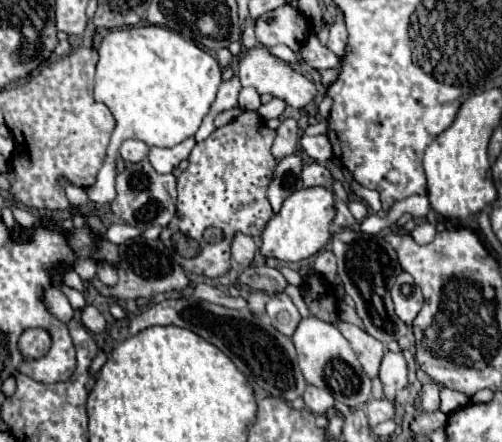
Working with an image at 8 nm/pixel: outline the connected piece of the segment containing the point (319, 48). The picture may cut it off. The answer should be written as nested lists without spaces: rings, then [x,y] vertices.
[[[310,35],[302,47],[302,59],[315,70],[330,69],[338,65],[338,57],[324,47],[316,35]]]

